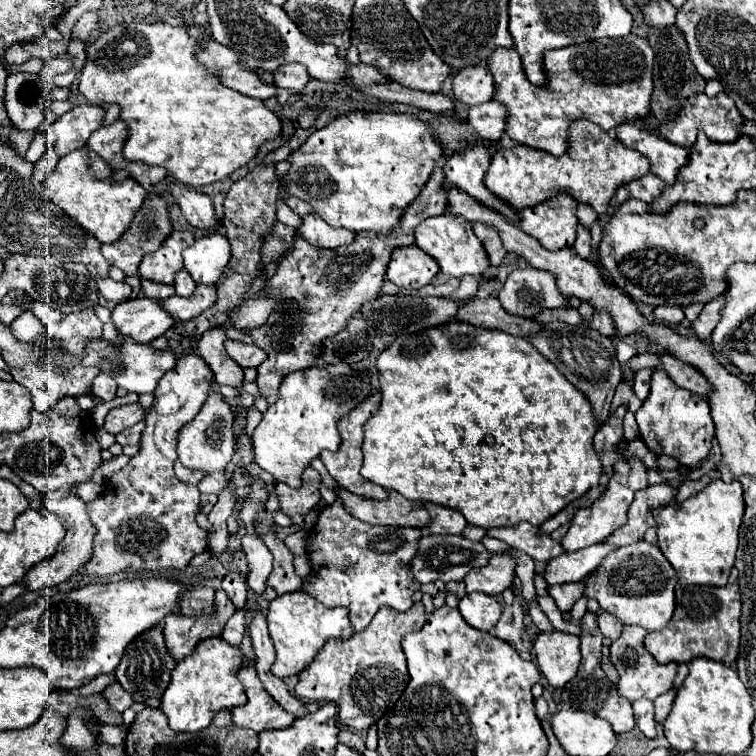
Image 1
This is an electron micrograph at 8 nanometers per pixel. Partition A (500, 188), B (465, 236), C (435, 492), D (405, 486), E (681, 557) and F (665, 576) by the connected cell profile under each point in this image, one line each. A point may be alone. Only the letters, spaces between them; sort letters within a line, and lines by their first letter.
A
B
C D
E
F

